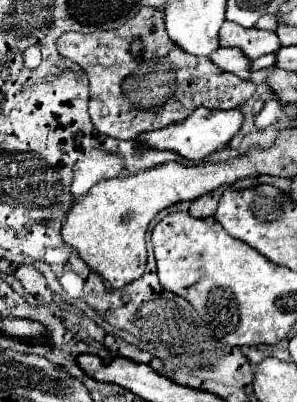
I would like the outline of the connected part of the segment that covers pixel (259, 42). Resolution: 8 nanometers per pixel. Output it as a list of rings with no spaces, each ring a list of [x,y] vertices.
[[[225,21],[221,25],[219,45],[221,47],[237,47],[251,61],[257,57],[263,57],[267,53],[275,53],[281,47],[279,39],[273,31],[263,31],[263,29],[255,29],[255,27],[245,29],[231,21]]]

